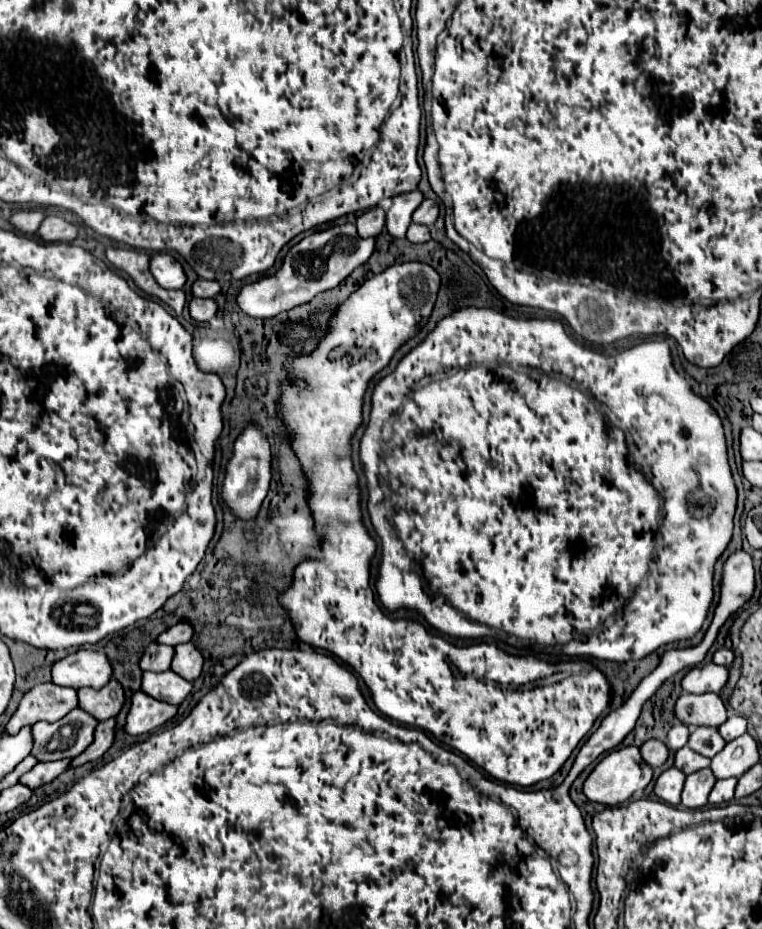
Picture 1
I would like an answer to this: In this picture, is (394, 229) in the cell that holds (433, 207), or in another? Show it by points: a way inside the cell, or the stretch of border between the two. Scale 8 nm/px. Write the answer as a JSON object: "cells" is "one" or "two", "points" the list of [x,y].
{"cells":"two","points":[[412,222],[413,214],[421,205],[421,202],[424,202],[424,199]]}

